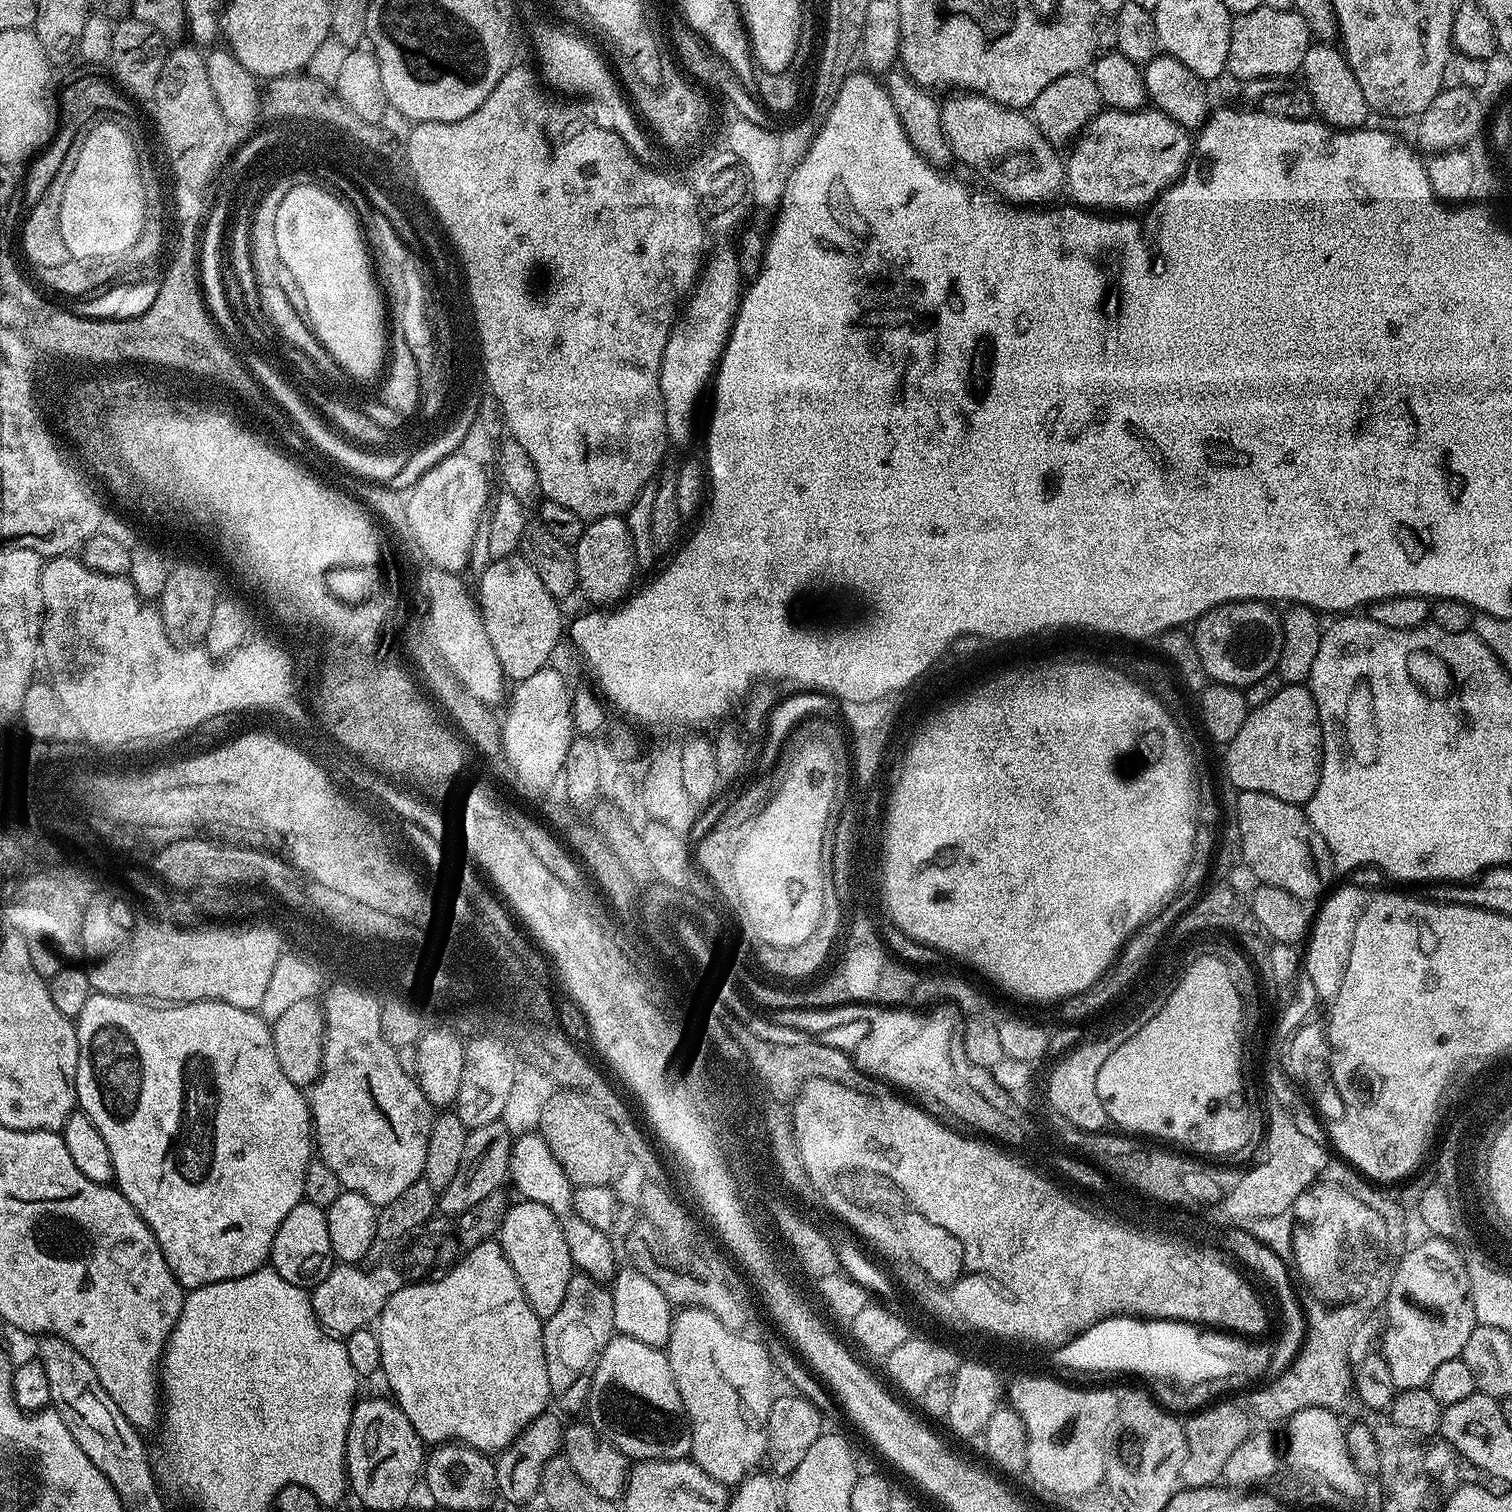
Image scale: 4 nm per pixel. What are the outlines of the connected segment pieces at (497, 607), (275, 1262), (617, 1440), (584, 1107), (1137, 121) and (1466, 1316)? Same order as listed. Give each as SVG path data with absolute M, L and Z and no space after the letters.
M519 554L493 559L481 572L480 613L505 677L519 682L530 678L530 674L538 674L538 670L549 667L548 659L560 640L560 631L566 628L566 620L564 624L560 617L561 605L538 579L534 566Z
M301 1202L282 1218L278 1234L274 1234L270 1267L294 1286L311 1290L317 1288L332 1273L334 1257L330 1246L330 1226L325 1209Z
M613 1335L594 1370L586 1420L603 1439L633 1461L682 1460L691 1453L692 1431L667 1355L646 1342Z
M556 1096L544 1109L544 1133L552 1144L552 1149L564 1164L562 1170L576 1186L615 1185L615 1180L629 1167L629 1160L624 1153L624 1144L620 1144L620 1136L616 1136L616 1128L600 1116L600 1112L592 1112L588 1104L580 1104L580 1100L572 1100L571 1096Z
M1101 110L1088 123L1087 128L1080 133L1075 141L1076 146L1072 153L1066 156L1066 192L1070 197L1073 196L1077 205L1083 206L1088 210L1108 210L1104 208L1113 208L1113 213L1120 214L1123 208L1140 208L1151 205L1153 200L1157 200L1167 188L1172 187L1181 176L1184 175L1184 169L1188 167L1190 157L1194 152L1194 140L1190 135L1189 129L1182 127L1178 122L1174 122L1174 118L1170 118L1165 112L1157 112L1155 110L1137 110L1134 112L1122 112L1119 110Z
M1405 1251L1399 1257L1386 1301L1388 1325L1384 1328L1382 1355L1400 1390L1427 1386L1442 1362L1450 1362L1463 1353L1466 1338L1477 1325L1468 1280L1448 1280L1446 1272L1440 1272L1442 1266L1436 1266L1434 1272L1418 1266L1422 1266L1418 1264L1418 1254L1411 1256Z

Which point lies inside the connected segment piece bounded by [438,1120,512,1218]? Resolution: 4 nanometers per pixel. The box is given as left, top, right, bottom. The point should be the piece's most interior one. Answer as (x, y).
(484, 1164)

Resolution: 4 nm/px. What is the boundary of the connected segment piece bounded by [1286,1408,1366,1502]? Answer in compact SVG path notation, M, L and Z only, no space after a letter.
M1331 1408L1298 1410L1298 1414L1294 1414L1286 1422L1286 1444L1292 1448L1293 1463L1301 1464L1304 1468L1313 1468L1330 1487L1339 1489L1340 1492L1349 1494L1355 1502L1360 1502L1364 1496L1366 1477L1354 1466L1354 1460L1346 1450L1345 1425L1340 1424L1336 1416L1339 1415Z

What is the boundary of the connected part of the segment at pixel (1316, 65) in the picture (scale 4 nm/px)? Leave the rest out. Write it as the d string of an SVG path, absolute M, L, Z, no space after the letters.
M1313 42L1308 45L1306 58L1300 72L1304 81L1303 87L1310 94L1315 115L1333 130L1351 130L1365 127L1369 123L1370 109L1366 98L1362 98L1362 86L1350 70L1348 58L1339 47L1328 42Z

